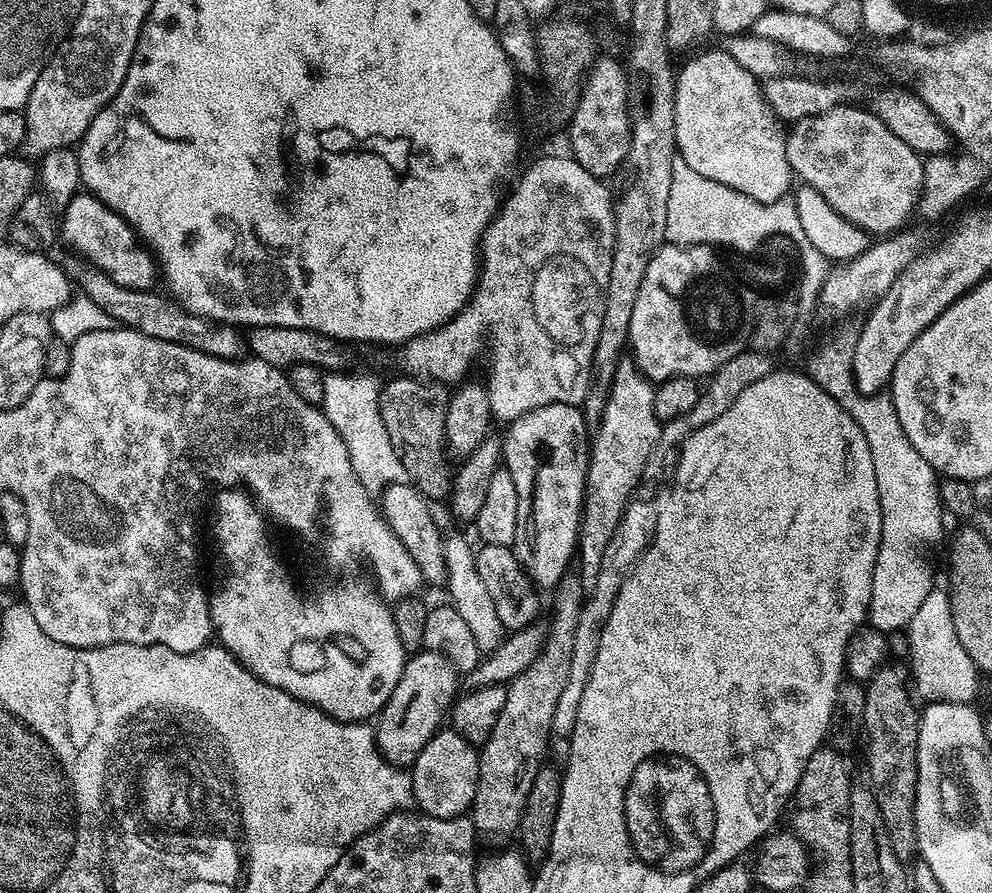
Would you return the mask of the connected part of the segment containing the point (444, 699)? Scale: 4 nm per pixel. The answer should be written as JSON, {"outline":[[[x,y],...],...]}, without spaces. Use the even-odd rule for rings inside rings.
{"outline":[[[421,650],[405,659],[402,678],[398,678],[398,686],[394,686],[374,724],[376,744],[389,764],[403,769],[412,766],[423,747],[441,730],[440,719],[445,719],[458,695],[456,679],[456,668],[437,652]]]}

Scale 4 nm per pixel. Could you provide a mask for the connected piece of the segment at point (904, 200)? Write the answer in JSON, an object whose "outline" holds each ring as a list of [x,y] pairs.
{"outline":[[[841,106],[834,110],[828,110],[826,114],[816,114],[814,118],[802,118],[795,121],[787,129],[787,140],[785,142],[786,158],[789,160],[789,166],[792,169],[793,177],[800,184],[809,184],[814,186],[814,190],[818,190],[818,194],[822,194],[822,198],[826,198],[826,202],[830,202],[830,206],[842,214],[842,218],[846,222],[850,222],[854,226],[858,226],[862,231],[867,232],[872,238],[887,238],[903,229],[904,224],[917,211],[920,203],[920,191],[924,185],[924,160],[921,153],[914,151],[910,146],[906,146],[906,142],[902,142],[902,138],[898,138],[898,134],[891,132],[884,123],[876,117],[875,111],[864,108],[852,108],[853,106]]]}

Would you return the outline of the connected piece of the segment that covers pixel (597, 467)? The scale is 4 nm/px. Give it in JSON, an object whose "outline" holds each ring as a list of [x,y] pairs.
{"outline":[[[632,358],[621,359],[618,370],[614,370],[614,382],[606,402],[600,427],[595,429],[588,457],[588,483],[584,490],[584,510],[580,518],[578,541],[578,575],[585,589],[592,589],[598,578],[598,566],[602,566],[602,554],[606,542],[614,538],[618,522],[622,518],[628,499],[640,482],[646,462],[656,449],[662,421],[654,414],[653,381],[643,376]]]}

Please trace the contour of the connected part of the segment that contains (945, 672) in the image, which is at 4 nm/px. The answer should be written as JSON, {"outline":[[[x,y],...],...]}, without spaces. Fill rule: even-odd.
{"outline":[[[940,586],[933,587],[930,594],[922,602],[918,614],[910,618],[906,629],[909,636],[909,657],[912,662],[912,684],[916,687],[915,695],[921,696],[921,701],[931,702],[945,700],[955,704],[966,704],[975,701],[976,664],[962,650],[962,642],[958,642],[958,634],[954,634],[952,621],[952,597]]]}

